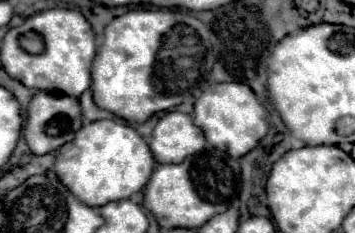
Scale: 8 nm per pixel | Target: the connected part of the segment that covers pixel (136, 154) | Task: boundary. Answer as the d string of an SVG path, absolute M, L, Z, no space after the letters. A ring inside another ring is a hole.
M113 119L85 123L81 131L77 131L73 143L65 143L65 147L59 149L55 161L55 171L61 183L89 207L129 199L131 193L137 193L147 185L153 167L155 159L143 137L127 123Z

